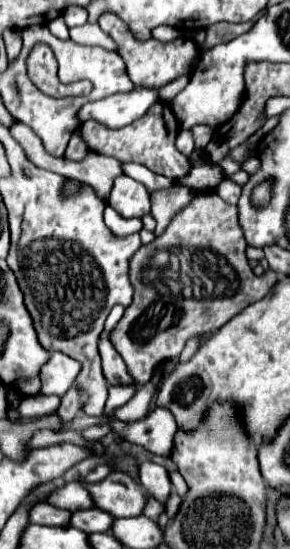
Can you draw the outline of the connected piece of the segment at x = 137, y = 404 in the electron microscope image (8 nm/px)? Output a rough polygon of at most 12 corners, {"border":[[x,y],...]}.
{"border":[[153,378],[113,414],[119,420],[141,420],[159,378]]}

